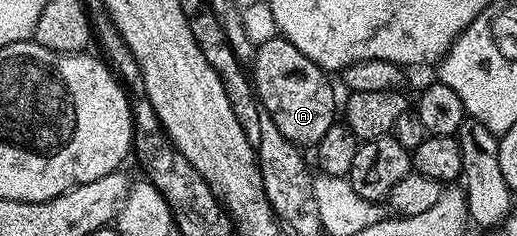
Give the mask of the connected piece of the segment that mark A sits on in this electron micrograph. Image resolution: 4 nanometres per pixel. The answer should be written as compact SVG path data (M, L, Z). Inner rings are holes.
M281 36L257 43L252 59L253 66L253 89L261 109L272 118L276 127L288 141L299 148L317 147L320 136L324 136L324 132L328 132L328 128L335 125L336 122L336 118L334 118L334 86L326 79L329 78L327 71L319 70L312 60L308 60L308 56L304 56L304 52L300 52L300 48L296 48L296 44L292 44Z

